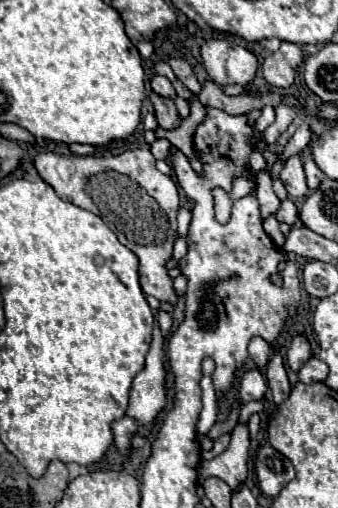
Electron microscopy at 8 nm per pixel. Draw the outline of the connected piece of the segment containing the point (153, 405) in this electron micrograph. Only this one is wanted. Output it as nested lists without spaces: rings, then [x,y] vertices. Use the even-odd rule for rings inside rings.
[[[155,318],[151,350],[147,354],[145,368],[135,376],[129,394],[127,416],[139,424],[149,424],[165,406],[165,361],[164,338]]]

